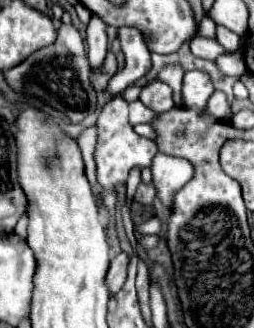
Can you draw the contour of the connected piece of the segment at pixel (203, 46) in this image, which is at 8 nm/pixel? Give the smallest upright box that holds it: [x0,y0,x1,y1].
[191,37,227,59]

